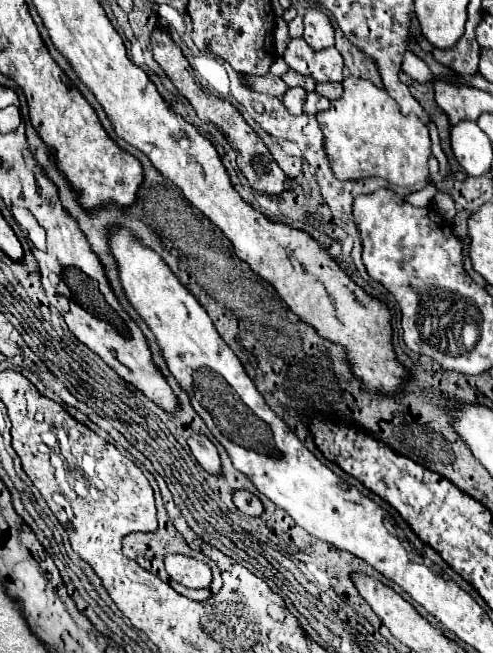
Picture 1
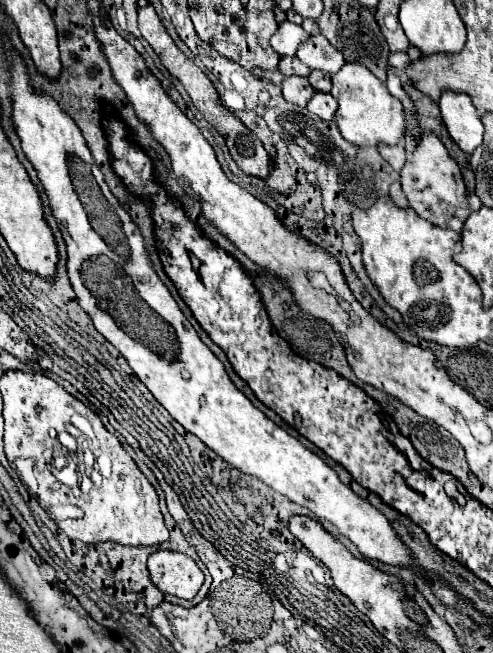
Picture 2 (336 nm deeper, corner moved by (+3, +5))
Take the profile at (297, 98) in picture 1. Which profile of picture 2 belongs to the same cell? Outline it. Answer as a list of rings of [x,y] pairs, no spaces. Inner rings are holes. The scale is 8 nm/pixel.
[[[290,76],[282,82],[282,94],[288,102],[296,104],[296,106],[306,106],[306,102],[312,98],[314,88],[310,86],[308,78],[300,78],[300,76]]]

